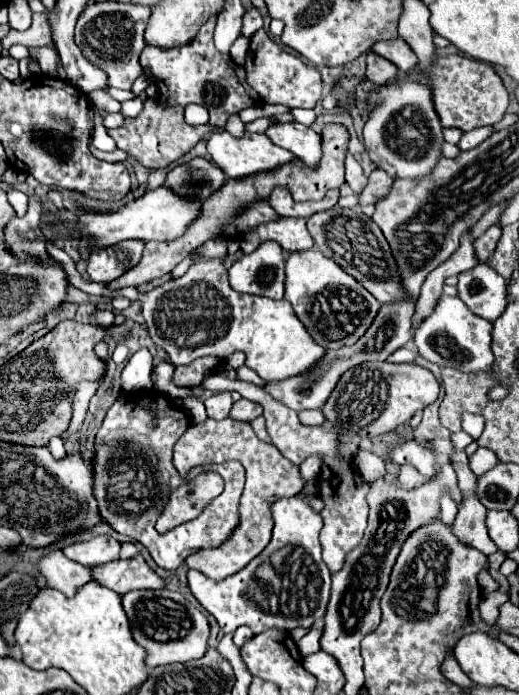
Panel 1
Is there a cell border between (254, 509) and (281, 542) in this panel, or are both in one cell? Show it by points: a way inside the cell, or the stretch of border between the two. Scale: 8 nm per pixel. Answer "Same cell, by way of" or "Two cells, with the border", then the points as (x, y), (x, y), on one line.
Two cells, with the border (237, 574), (259, 556), (271, 541), (274, 522), (270, 503), (280, 497), (298, 496)

